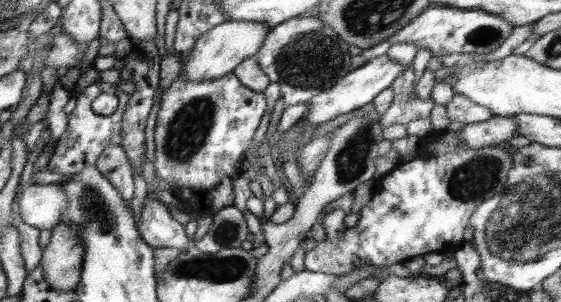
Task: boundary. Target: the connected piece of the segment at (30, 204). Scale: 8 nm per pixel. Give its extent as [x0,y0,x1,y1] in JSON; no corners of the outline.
[19,183,68,230]

